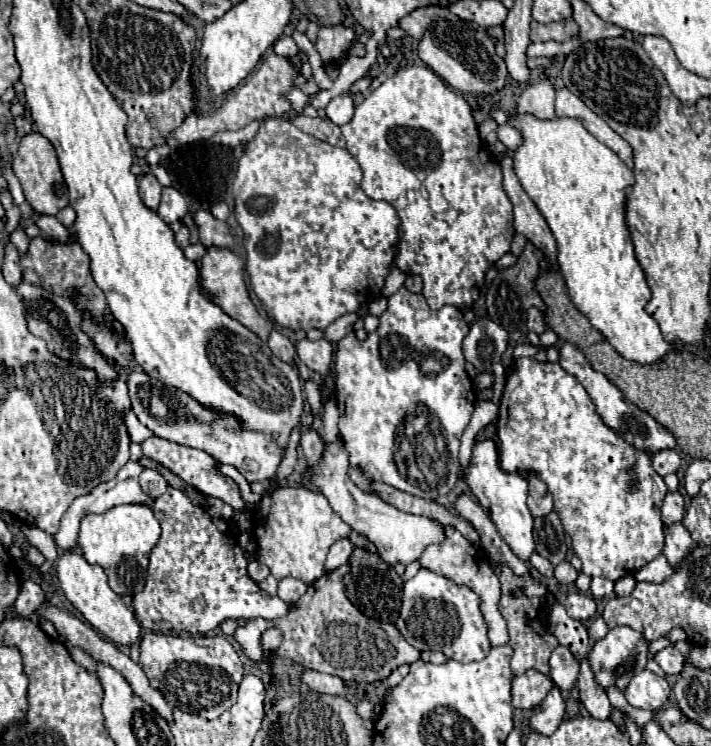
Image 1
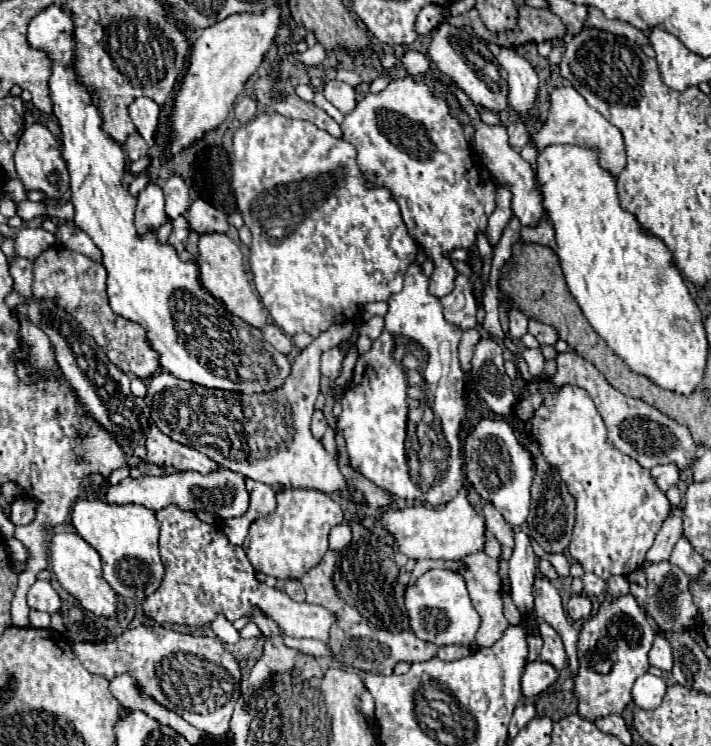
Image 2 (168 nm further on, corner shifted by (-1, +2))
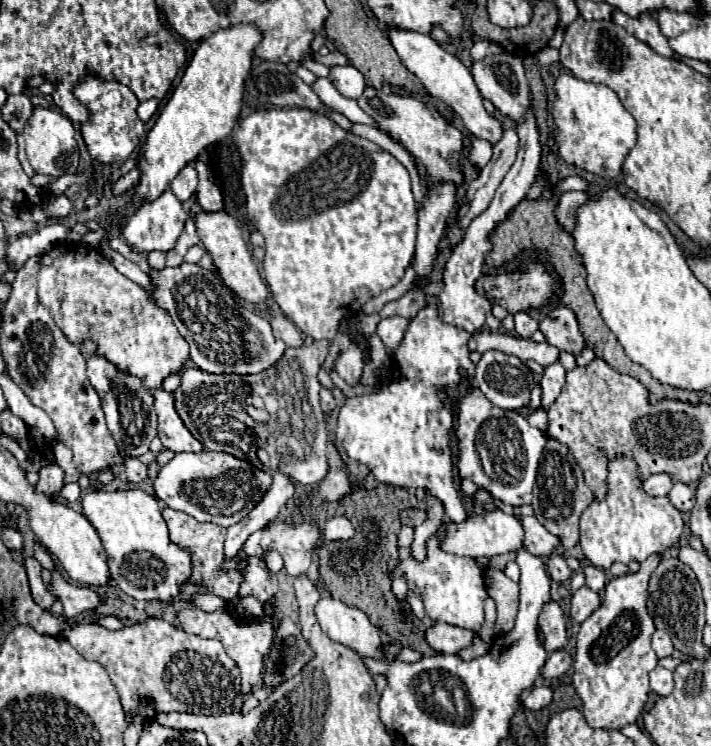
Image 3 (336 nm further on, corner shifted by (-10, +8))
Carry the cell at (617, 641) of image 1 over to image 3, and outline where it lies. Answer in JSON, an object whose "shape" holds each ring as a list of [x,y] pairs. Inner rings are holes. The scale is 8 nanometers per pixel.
{"shape":[[[655,554],[641,562],[641,570],[635,574],[617,576],[609,582],[605,588],[605,598],[583,624],[577,634],[577,652],[575,652],[575,666],[573,666],[573,686],[583,702],[583,714],[591,728],[609,728],[609,730],[621,730],[627,724],[635,724],[641,716],[645,702],[649,700],[649,672],[657,666],[657,656],[651,648],[651,636],[655,632],[655,624],[651,616],[647,614],[645,602],[647,602],[647,584],[649,576],[655,570],[655,564],[659,564],[661,554]]]}

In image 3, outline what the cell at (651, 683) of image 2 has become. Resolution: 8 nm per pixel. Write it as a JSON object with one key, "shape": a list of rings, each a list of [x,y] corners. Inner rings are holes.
{"shape":[[[661,666],[651,672],[651,690],[659,696],[669,696],[673,690],[673,674]]]}

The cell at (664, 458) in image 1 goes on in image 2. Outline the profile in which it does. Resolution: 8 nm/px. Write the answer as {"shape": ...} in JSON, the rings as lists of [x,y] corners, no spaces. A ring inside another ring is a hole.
{"shape":[[[674,462],[654,466],[650,472],[652,472],[652,478],[658,482],[658,488],[662,492],[666,492],[670,486],[674,486],[678,482],[678,478],[680,478],[680,470],[678,470],[678,466]]]}

